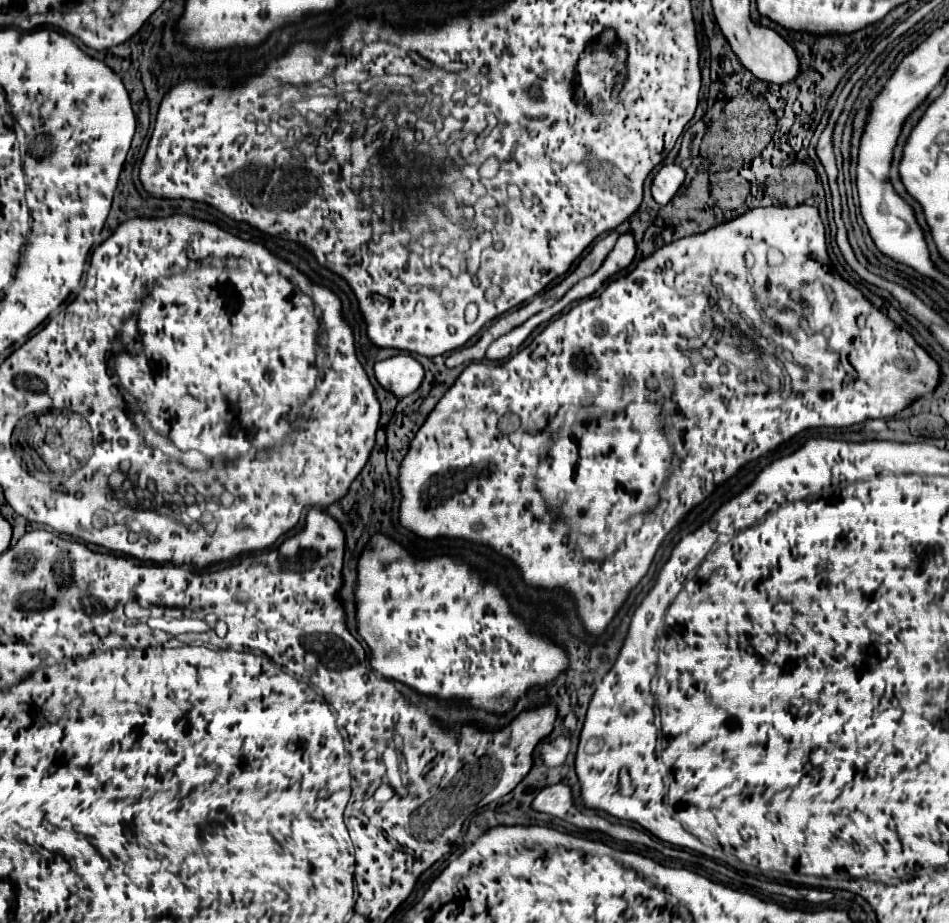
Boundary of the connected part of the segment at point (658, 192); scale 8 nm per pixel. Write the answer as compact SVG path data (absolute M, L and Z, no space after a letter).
M665 164L657 176L653 178L653 186L651 186L651 192L653 192L653 198L665 206L673 200L673 196L681 190L685 182L685 168L681 164Z

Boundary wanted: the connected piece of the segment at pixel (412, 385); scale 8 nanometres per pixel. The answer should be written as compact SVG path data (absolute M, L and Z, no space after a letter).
M397 354L389 360L377 362L373 370L377 382L397 398L413 394L425 376L421 364L411 354Z

